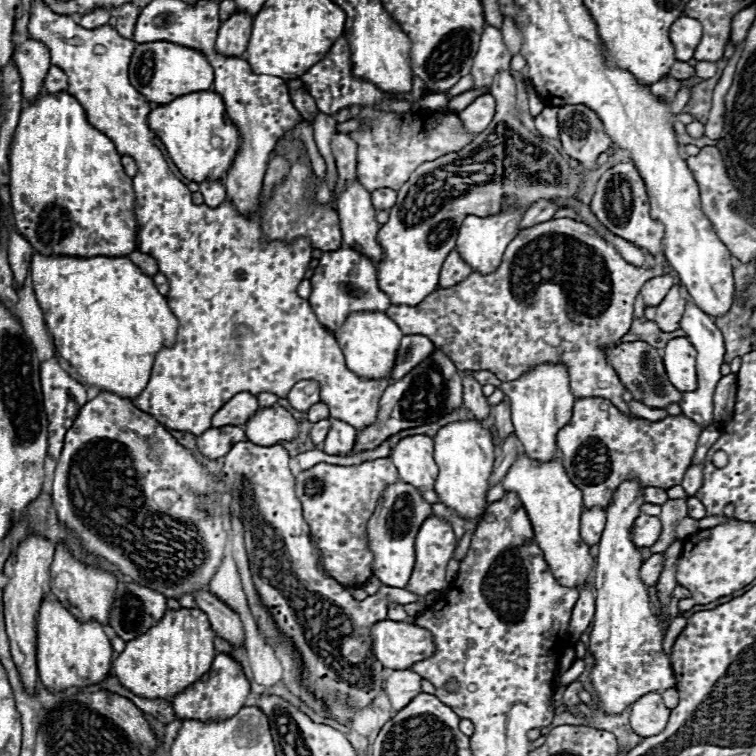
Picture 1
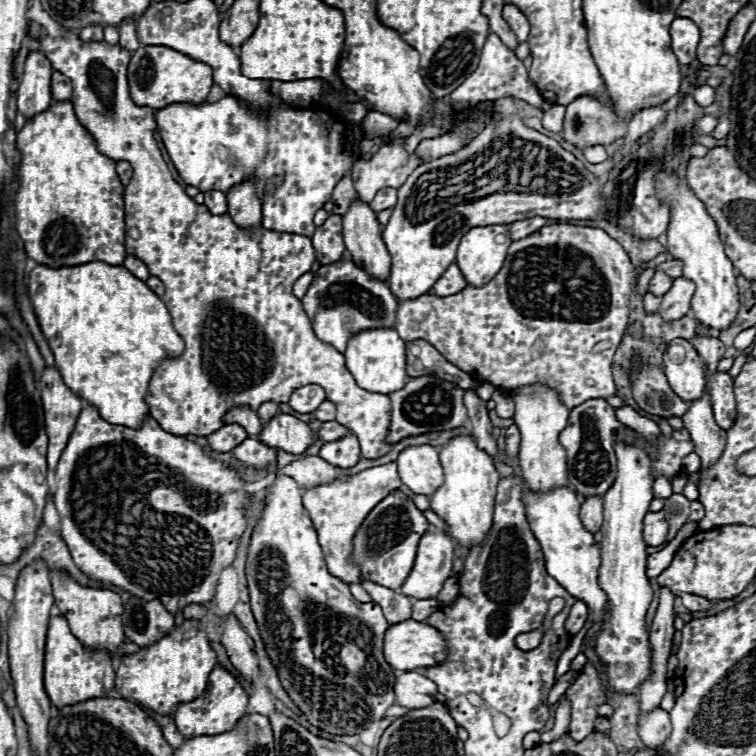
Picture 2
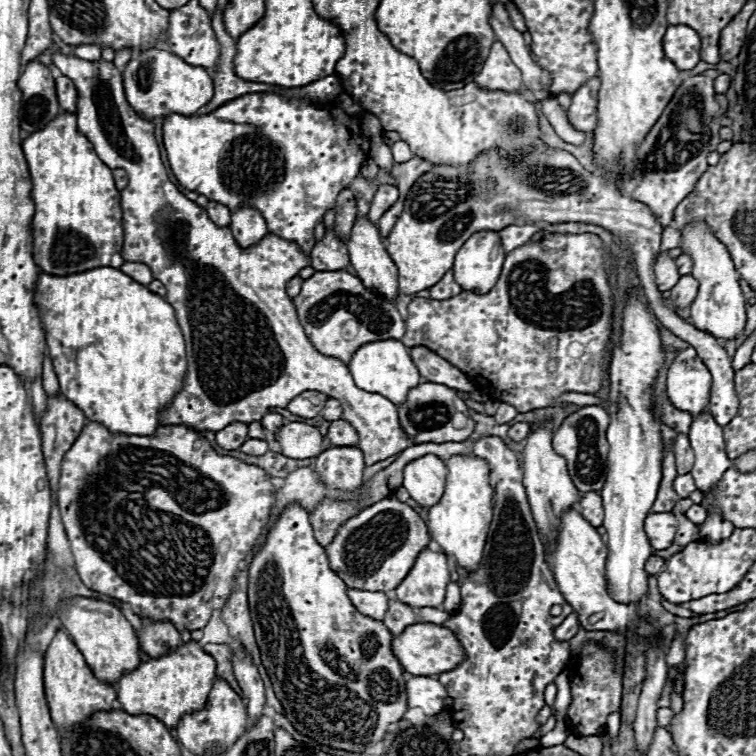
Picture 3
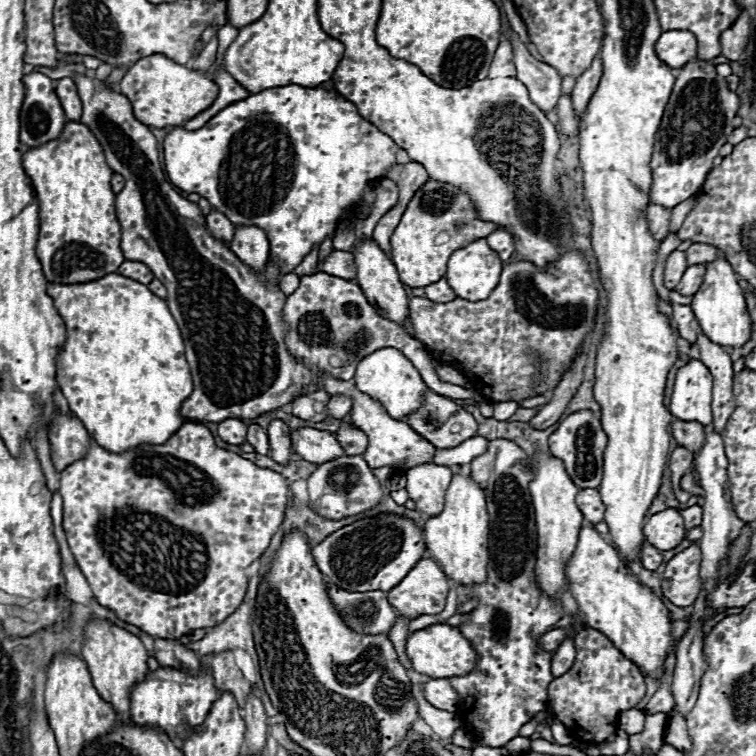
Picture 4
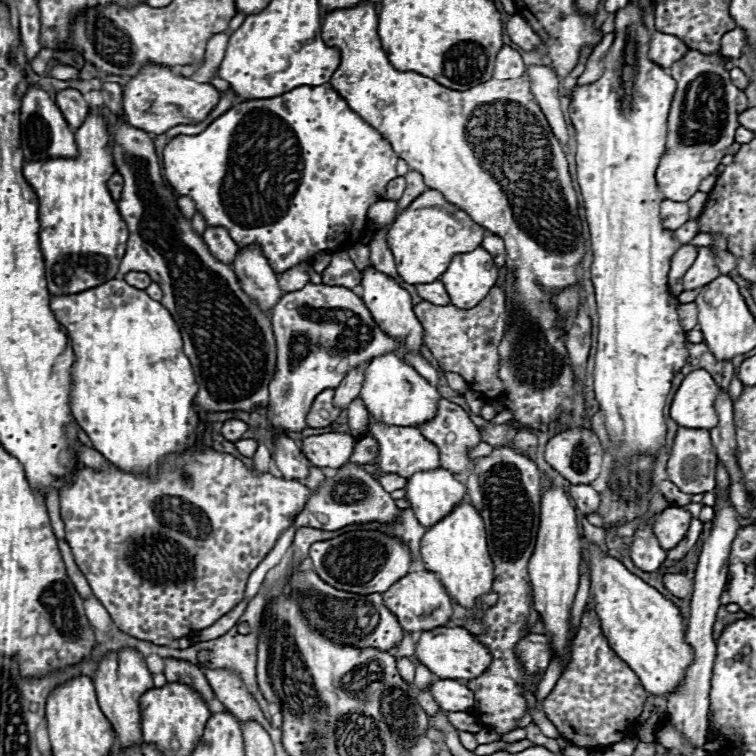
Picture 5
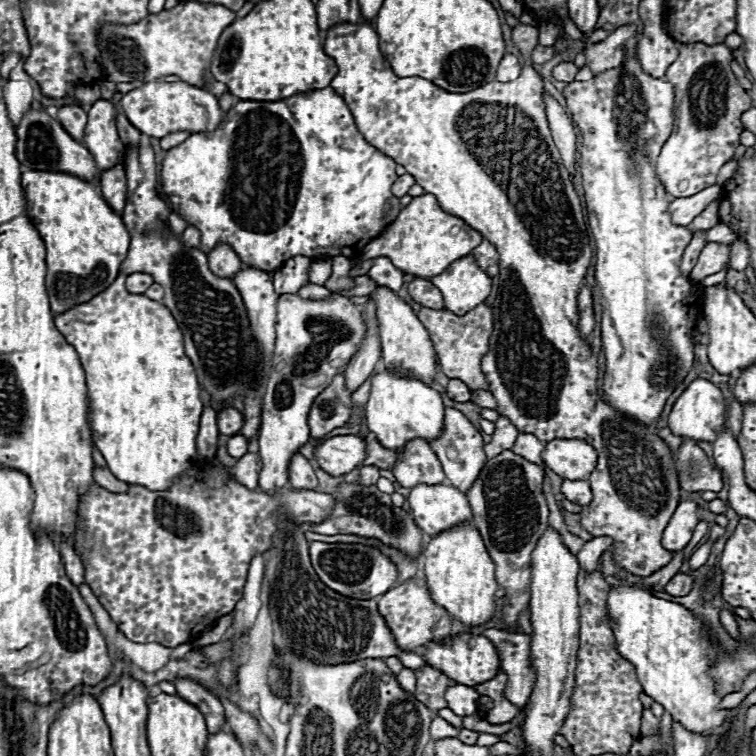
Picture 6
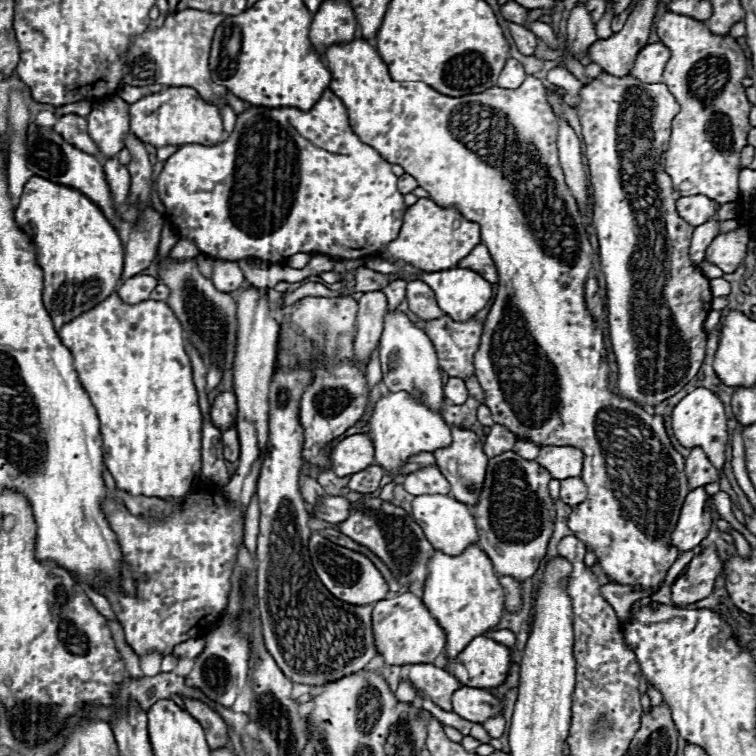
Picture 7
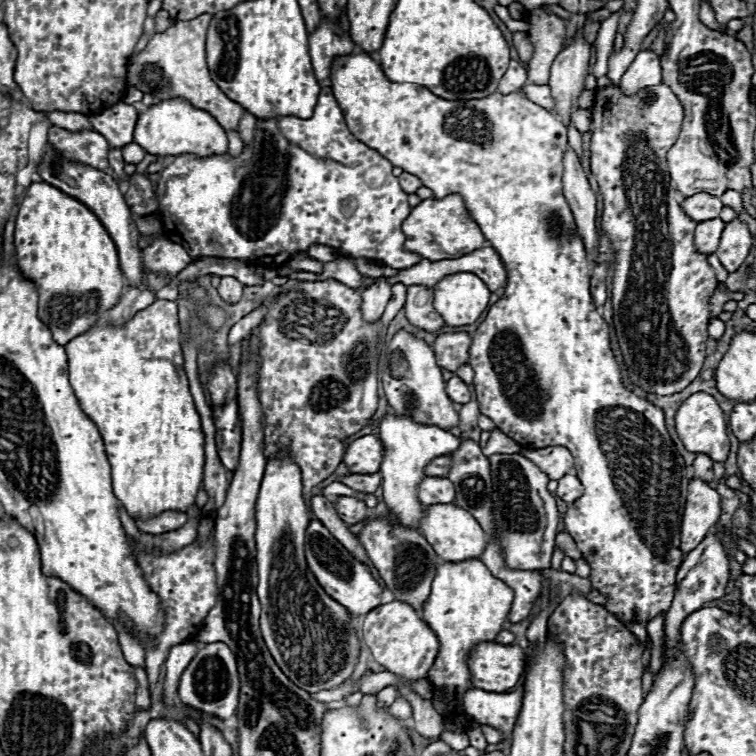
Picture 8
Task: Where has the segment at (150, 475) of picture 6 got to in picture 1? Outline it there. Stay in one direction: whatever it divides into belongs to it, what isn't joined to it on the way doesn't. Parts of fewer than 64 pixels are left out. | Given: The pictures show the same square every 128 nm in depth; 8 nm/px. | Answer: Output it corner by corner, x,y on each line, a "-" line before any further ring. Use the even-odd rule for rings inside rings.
32,256
34,294
44,310
44,320
54,336
56,350
80,374
82,384
92,384
118,396
134,398
148,384
156,352
174,346
178,318
168,308
166,298
156,290
152,276
144,274
128,256

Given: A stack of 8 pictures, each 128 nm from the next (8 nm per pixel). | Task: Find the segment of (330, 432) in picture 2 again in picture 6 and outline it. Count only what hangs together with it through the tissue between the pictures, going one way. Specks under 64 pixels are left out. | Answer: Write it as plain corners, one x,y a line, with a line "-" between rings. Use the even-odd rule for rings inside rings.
370,440
366,446
366,452
368,456
362,460
362,464
378,464
378,468
382,470
390,470
398,458
396,452
384,448
378,440

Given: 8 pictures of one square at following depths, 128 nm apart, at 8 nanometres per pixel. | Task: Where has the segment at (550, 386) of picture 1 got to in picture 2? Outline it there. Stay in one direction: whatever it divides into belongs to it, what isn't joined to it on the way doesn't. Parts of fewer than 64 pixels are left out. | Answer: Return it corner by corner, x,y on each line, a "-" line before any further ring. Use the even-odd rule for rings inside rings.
526,384
516,390
508,390
516,410
514,410
514,424
522,434
520,442
520,470
526,478
528,486
536,492
546,492
554,486
566,486
566,452
558,442
560,432
568,424
570,410
560,400
560,394
546,386
546,384

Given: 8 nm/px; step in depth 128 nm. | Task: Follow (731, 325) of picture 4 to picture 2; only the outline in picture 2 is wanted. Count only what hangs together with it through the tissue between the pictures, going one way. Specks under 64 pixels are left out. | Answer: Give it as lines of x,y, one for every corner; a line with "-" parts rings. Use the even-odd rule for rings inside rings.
660,168
660,172
656,174
656,196
658,200
670,206
666,250
672,258
682,262
682,278
692,280
696,284
696,292
692,296
694,318
714,330
728,328
738,314
740,294
736,286
734,266
724,254
724,244
718,238
718,228
714,220
708,216
704,204
696,198
686,180
680,178
680,174
676,172

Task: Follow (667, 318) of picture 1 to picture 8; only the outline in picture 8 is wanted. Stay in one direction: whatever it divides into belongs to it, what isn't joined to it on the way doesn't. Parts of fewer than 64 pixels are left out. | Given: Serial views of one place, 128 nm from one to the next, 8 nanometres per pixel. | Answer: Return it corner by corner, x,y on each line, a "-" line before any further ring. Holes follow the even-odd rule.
732,220
726,224
720,238
720,246
714,254
728,272
736,272
742,266
744,258
748,256
750,248
752,248
752,234
748,232
746,224
742,224
740,220

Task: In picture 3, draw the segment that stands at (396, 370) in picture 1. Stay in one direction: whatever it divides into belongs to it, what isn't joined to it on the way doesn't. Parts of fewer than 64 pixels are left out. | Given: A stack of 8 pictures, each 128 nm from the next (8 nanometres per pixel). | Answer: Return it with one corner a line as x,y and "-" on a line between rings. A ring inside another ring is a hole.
414,346
414,348
410,348
410,356
412,356
422,380
446,384
446,386
460,390
460,392
476,390
476,384
462,370
454,368
452,364
442,360
438,354
430,352
430,348

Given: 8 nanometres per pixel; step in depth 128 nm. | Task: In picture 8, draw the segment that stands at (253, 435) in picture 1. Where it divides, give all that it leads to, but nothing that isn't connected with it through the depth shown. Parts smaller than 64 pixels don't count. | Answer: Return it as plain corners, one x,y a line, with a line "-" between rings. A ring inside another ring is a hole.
362,436
346,446
342,462
350,472
378,472
382,458
382,442
376,436

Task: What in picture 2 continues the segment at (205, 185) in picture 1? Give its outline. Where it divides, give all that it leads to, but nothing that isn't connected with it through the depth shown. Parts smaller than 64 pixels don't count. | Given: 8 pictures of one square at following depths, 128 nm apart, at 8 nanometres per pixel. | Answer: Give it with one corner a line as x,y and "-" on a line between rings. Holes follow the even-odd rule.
210,190
210,192
204,192
204,204
208,206
208,210
212,214
224,214
228,210
228,204
226,204
226,194
220,192
220,190

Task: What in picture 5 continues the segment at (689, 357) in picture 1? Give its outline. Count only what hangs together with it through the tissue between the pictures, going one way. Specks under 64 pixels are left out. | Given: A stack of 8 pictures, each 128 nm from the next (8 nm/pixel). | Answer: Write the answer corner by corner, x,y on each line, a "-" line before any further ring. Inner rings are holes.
692,370
676,390
672,400
670,416
678,426
684,428
706,428
712,430
718,424
714,400
720,386
704,370

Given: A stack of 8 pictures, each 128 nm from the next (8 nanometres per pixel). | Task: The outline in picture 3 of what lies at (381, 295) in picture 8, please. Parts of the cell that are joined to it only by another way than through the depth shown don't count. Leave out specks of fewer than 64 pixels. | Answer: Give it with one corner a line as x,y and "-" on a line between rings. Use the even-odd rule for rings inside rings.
328,398
328,402
326,402
324,408
322,408
322,416
332,422
332,420
340,420
340,414
342,414
342,408
340,408
338,400
330,400
330,398

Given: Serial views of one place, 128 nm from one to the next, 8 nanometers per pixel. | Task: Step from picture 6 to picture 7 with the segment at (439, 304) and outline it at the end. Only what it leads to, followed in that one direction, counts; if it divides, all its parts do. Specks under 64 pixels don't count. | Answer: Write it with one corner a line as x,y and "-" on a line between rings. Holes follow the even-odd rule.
412,280
408,282
408,288
406,288
406,298
408,298
408,304
410,304
410,310
424,318
424,320
434,320
438,316
442,316
444,312
440,310
438,302
436,302
436,296
432,292
432,288
428,284
422,284
422,280

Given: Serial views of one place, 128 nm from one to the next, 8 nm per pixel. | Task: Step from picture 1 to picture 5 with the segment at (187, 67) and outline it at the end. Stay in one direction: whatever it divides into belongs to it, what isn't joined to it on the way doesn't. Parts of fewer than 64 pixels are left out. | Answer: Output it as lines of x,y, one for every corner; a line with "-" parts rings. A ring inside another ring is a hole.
148,64
124,86
124,116
130,126
150,134
164,134
178,124
202,122
218,104
220,92
212,84
194,82
192,78
174,74
170,66

